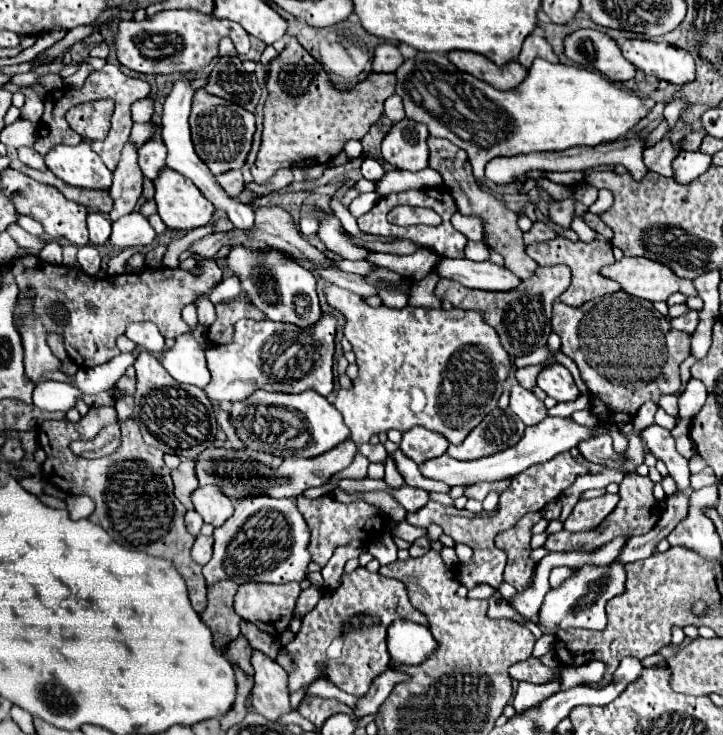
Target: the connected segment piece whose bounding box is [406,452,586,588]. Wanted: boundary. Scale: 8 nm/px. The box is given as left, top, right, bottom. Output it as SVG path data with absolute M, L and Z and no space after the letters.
M568 452L558 454L552 460L548 460L546 464L530 466L526 472L514 476L510 488L500 494L500 502L498 502L494 512L472 514L465 508L458 510L454 506L428 502L424 508L420 508L416 512L406 512L406 522L412 524L412 526L418 526L418 528L428 528L430 524L438 524L444 530L444 534L448 534L452 538L458 538L458 542L466 542L474 550L474 558L472 558L470 564L458 568L456 578L468 588L472 588L480 582L486 582L486 584L498 588L502 584L502 572L504 572L504 566L506 566L506 556L504 556L502 550L498 550L494 546L494 538L500 532L512 528L524 514L542 510L550 500L558 498L568 486L572 486L572 482L580 474L586 474L586 468L576 464L574 458Z

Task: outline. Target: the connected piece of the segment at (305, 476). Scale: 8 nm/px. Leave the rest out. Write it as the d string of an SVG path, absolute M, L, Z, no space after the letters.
M348 438L342 444L338 444L338 448L334 448L334 452L326 452L326 456L306 459L296 456L284 458L280 468L272 470L272 468L266 468L266 466L246 458L244 450L236 452L232 448L208 448L196 460L196 476L198 476L200 486L216 484L230 498L240 498L246 494L268 494L268 496L276 496L276 498L298 496L306 488L326 484L330 476L334 476L336 472L350 466L356 452L358 452L356 444Z

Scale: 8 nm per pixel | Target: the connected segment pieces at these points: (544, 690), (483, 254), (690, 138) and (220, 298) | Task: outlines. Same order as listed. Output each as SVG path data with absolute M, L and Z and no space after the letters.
M558 663L558 665L553 668L555 678L545 685L532 684L525 681L520 682L513 702L516 712L524 712L541 700L558 692L560 690L561 672L565 667L563 664Z
M480 240L480 242L468 242L466 244L466 258L468 260L488 260L490 258L490 248Z
M700 130L700 132L690 132L690 134L684 138L684 150L696 152L698 146L700 146L700 142L702 142L702 138L704 138L704 130Z
M236 276L224 278L224 280L222 280L218 286L214 286L212 292L210 292L210 300L212 300L214 304L226 302L226 300L234 300L236 296L240 296L240 282L238 282Z

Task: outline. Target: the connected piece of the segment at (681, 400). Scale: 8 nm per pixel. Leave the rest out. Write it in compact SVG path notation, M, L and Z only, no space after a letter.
M690 378L684 386L684 392L678 396L678 406L680 406L680 418L694 418L694 414L700 412L700 408L706 402L706 386Z

